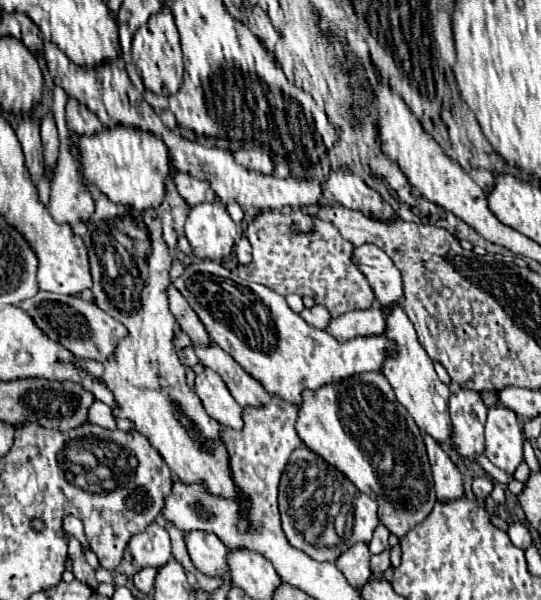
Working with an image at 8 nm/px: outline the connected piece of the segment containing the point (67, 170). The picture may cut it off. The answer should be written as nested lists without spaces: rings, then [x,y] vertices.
[[[55,86],[53,92],[53,116],[57,122],[57,130],[59,130],[59,140],[61,140],[61,152],[59,152],[59,162],[57,168],[53,172],[53,180],[51,180],[51,200],[49,200],[49,214],[53,216],[55,222],[59,224],[75,224],[75,222],[87,222],[93,216],[93,198],[91,192],[85,186],[85,180],[81,178],[79,170],[77,170],[77,162],[71,156],[71,148],[69,148],[69,130],[65,124],[65,104],[67,104],[67,94],[61,86]]]

